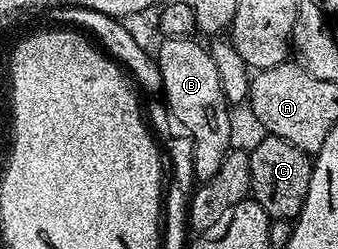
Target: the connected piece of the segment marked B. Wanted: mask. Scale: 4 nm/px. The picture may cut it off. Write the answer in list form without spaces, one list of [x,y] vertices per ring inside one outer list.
[[[193,37],[164,38],[155,58],[162,74],[165,106],[170,116],[185,126],[184,134],[192,139],[194,177],[197,181],[204,181],[219,173],[219,165],[223,165],[223,157],[231,149],[231,105],[223,97],[219,72],[215,69],[215,61],[211,61],[208,46],[195,40]]]

